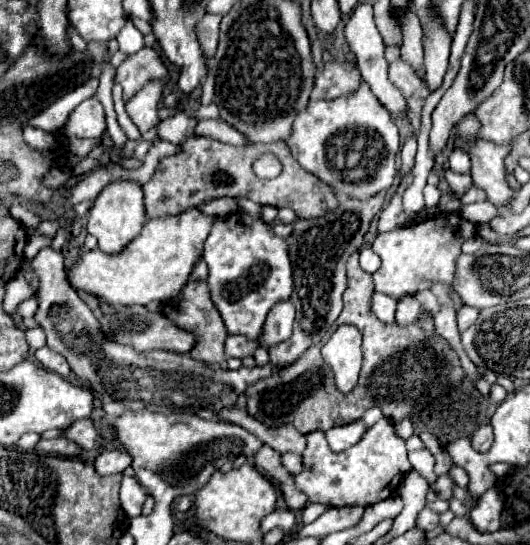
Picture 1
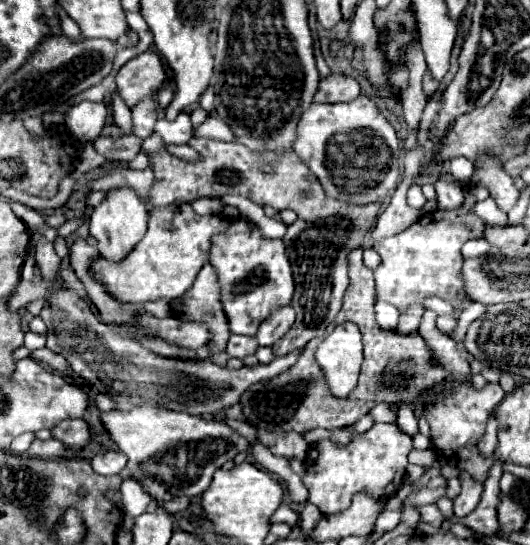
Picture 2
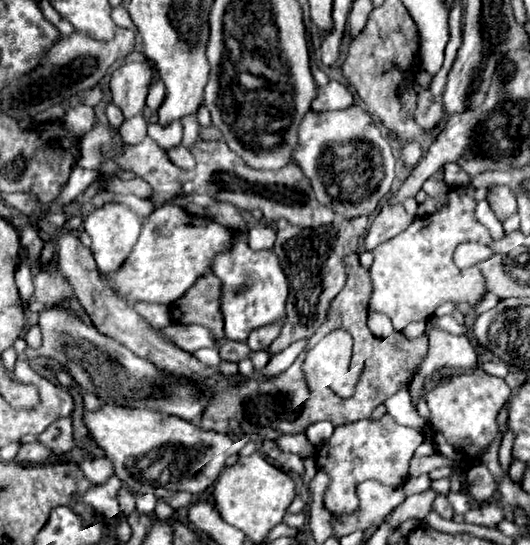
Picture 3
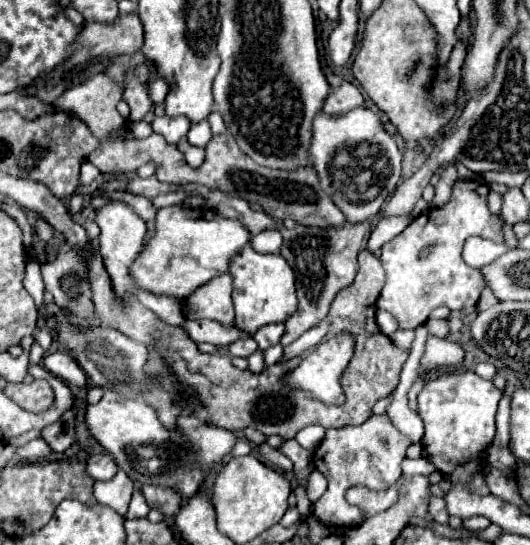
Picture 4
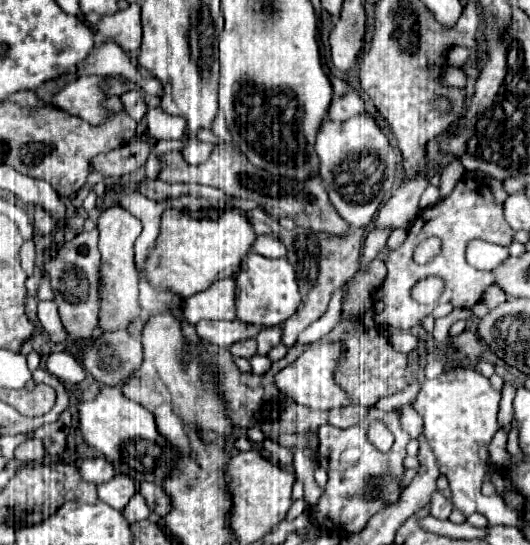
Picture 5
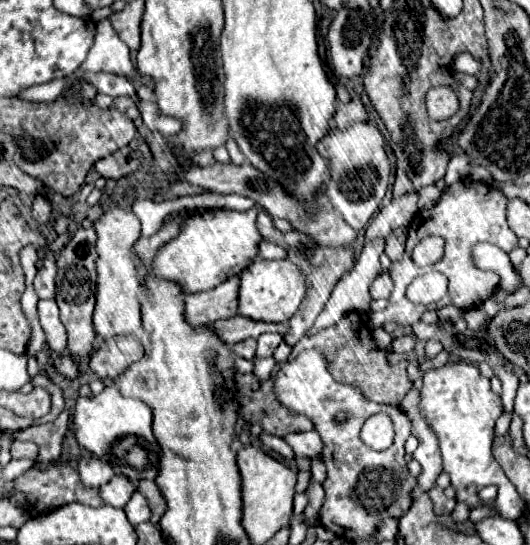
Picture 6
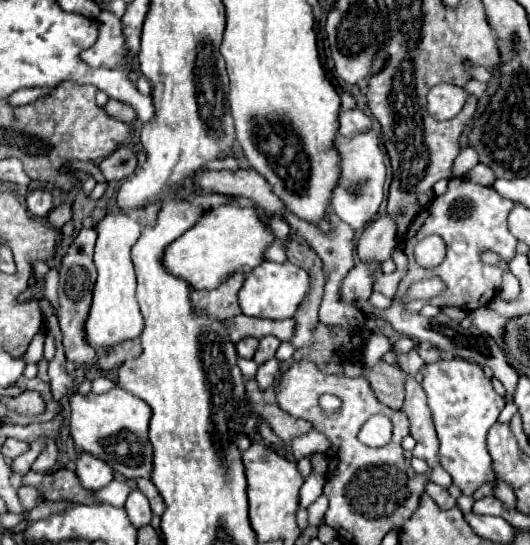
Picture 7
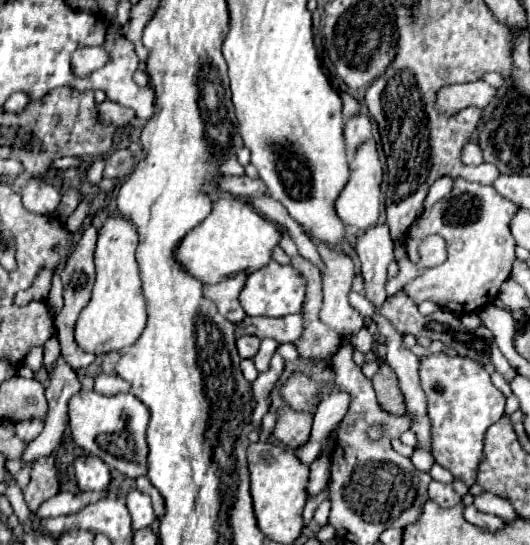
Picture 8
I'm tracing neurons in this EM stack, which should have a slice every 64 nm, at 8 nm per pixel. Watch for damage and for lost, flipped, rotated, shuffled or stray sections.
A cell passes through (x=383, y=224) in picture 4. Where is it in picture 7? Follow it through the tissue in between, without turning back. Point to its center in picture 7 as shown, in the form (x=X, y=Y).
(x=357, y=287)

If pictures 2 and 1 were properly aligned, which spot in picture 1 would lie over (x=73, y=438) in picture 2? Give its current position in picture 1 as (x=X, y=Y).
(x=73, y=438)

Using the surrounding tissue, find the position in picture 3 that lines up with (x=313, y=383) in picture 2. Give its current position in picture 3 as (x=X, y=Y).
(x=305, y=387)

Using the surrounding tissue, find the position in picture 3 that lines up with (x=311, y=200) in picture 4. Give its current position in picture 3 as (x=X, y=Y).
(x=303, y=204)

